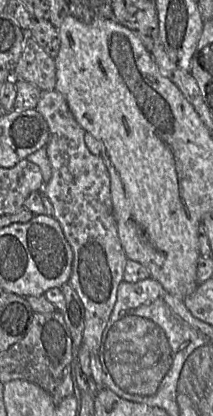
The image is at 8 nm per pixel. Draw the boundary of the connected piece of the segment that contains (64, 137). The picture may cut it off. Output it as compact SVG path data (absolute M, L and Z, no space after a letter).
M54 89L41 91L36 109L45 120L49 131L46 150L51 166L51 178L41 192L50 200L53 217L59 222L73 253L72 272L68 283L76 291L85 309L81 345L86 346L98 359L102 335L115 306L118 287L124 281L123 274L128 259L118 237L110 193L110 177L100 155L92 154L87 148L84 140L86 131L75 120L61 93Z

